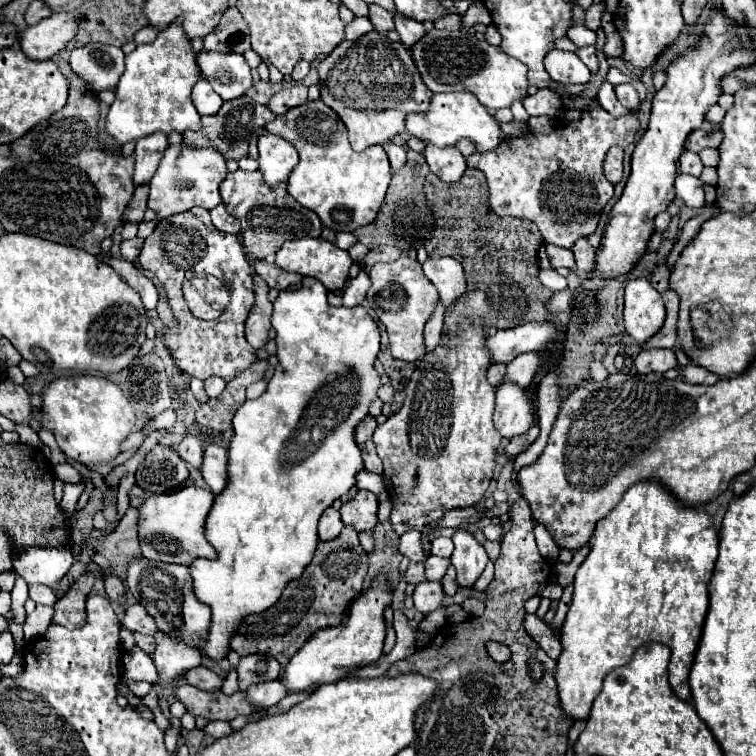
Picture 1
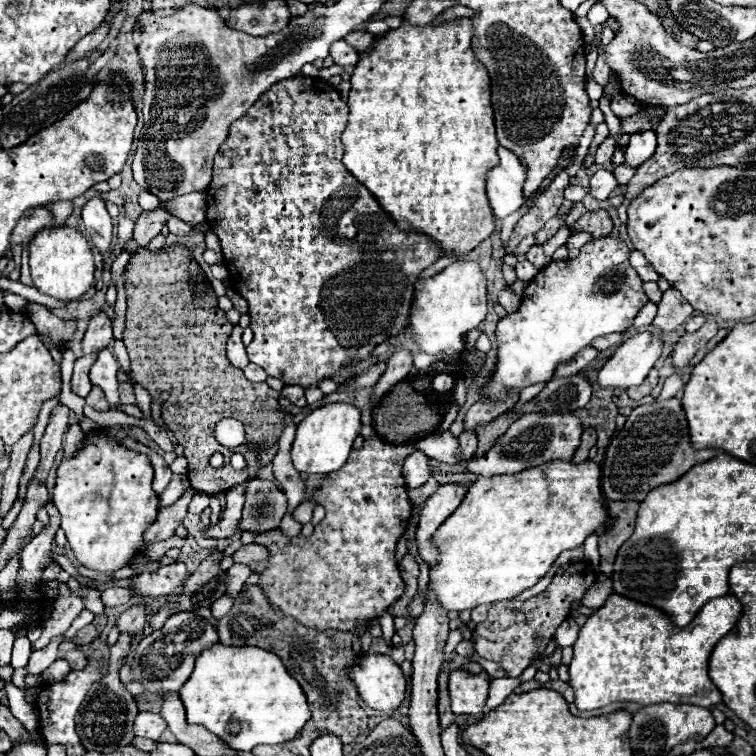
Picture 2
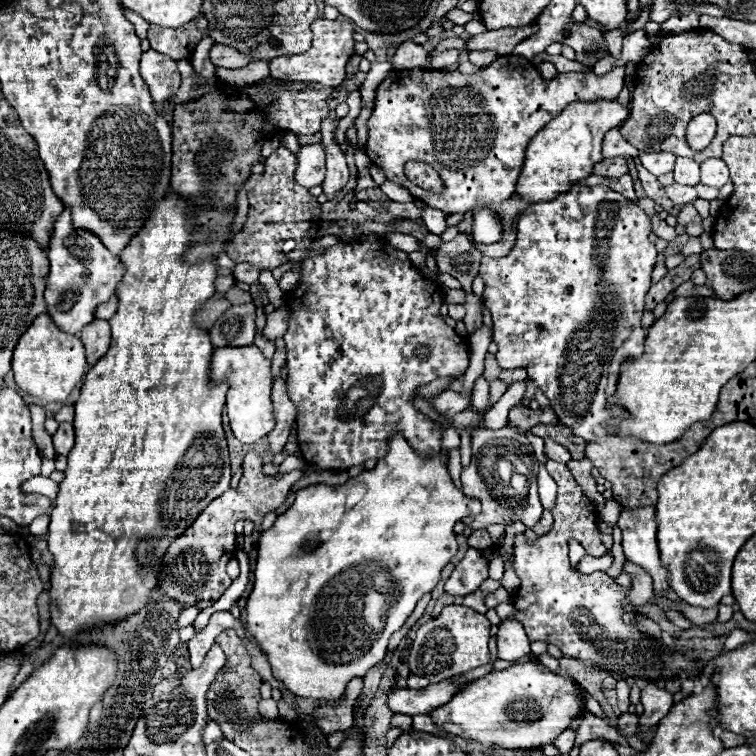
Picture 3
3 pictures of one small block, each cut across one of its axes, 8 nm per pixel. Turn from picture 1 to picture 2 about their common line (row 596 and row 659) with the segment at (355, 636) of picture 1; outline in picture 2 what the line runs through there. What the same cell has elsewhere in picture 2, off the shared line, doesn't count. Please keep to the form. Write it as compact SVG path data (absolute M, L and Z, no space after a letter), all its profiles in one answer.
M364 654L362 658L356 660L356 666L348 668L348 676L352 678L360 698L374 710L380 712L394 712L400 702L404 700L404 692L406 692L406 678L400 670L400 666L390 658L390 656L382 656L382 654Z

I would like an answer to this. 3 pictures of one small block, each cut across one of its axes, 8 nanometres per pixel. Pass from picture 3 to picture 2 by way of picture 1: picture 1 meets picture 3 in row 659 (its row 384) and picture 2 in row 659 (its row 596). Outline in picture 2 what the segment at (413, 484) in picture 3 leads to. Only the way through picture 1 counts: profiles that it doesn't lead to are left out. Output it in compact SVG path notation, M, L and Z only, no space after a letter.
M218 642L204 650L178 694L188 722L208 728L232 750L250 752L258 744L288 742L310 720L306 696L300 684L286 672L280 658L252 646L238 648Z

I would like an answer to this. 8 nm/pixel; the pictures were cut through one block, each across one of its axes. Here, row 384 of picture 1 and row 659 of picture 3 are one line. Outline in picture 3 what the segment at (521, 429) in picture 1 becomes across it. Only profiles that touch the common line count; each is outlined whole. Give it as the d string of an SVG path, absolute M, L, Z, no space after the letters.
M502 620L498 626L498 658L500 660L508 660L508 662L516 662L524 656L530 654L530 640L524 632L524 628L520 626L520 622L516 620Z

